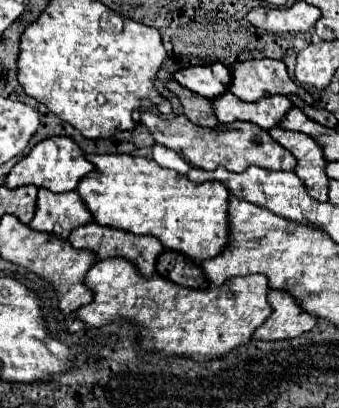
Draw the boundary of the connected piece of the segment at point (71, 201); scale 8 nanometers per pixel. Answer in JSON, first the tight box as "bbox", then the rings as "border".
{"bbox":[30,189,92,239],"border":[[[38,189],[36,213],[30,221],[30,229],[52,233],[54,223],[62,227],[62,237],[66,239],[70,231],[78,225],[86,225],[92,221],[92,213],[82,203],[76,191],[66,193],[52,193],[48,189]]]}

